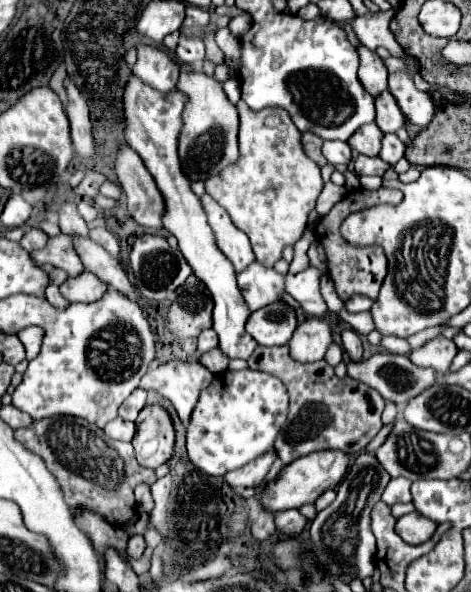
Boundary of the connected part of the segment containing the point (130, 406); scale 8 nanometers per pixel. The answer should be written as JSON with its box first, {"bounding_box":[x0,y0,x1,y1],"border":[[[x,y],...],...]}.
{"bounding_box":[119,388,147,422],"border":[[[137,388],[137,390],[135,390],[135,392],[121,404],[121,408],[119,408],[119,416],[125,418],[125,420],[135,422],[135,420],[137,420],[137,414],[139,414],[139,412],[143,410],[143,406],[147,404],[145,400],[147,400],[147,392]]]}

